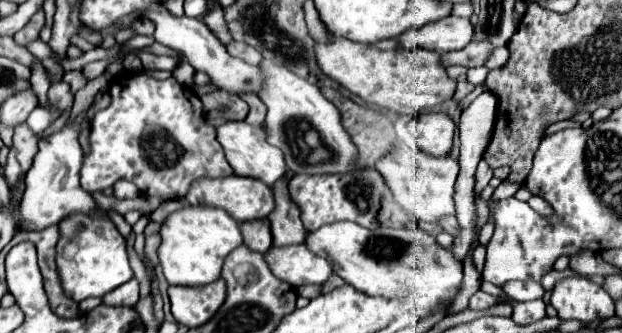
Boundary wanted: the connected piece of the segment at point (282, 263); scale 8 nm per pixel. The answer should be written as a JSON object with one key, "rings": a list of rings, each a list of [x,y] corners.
{"rings":[[[305,244],[271,248],[267,250],[265,260],[279,280],[295,288],[303,284],[325,284],[333,274],[329,260],[313,254]]]}

